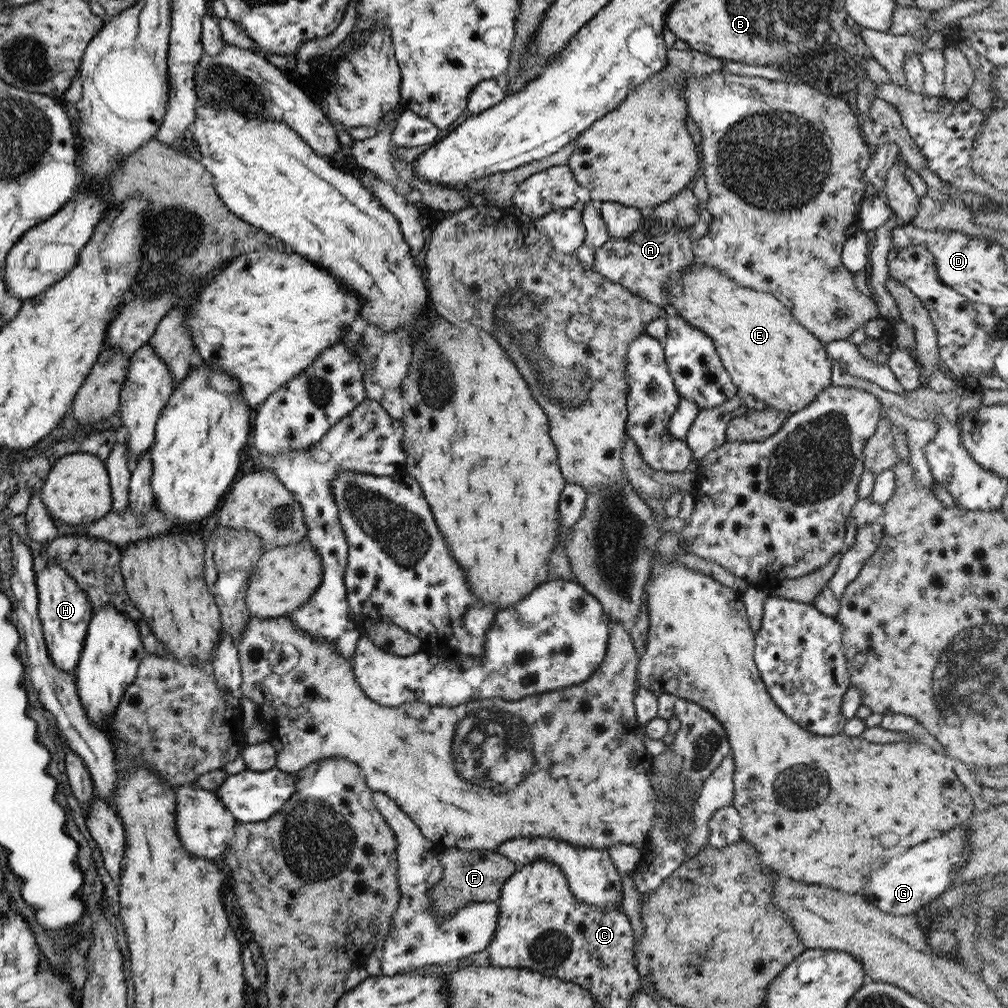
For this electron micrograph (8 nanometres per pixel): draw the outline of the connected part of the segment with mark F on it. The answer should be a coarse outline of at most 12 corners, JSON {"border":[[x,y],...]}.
{"border":[[439,848],[436,918],[496,902],[518,866],[498,852]]}

